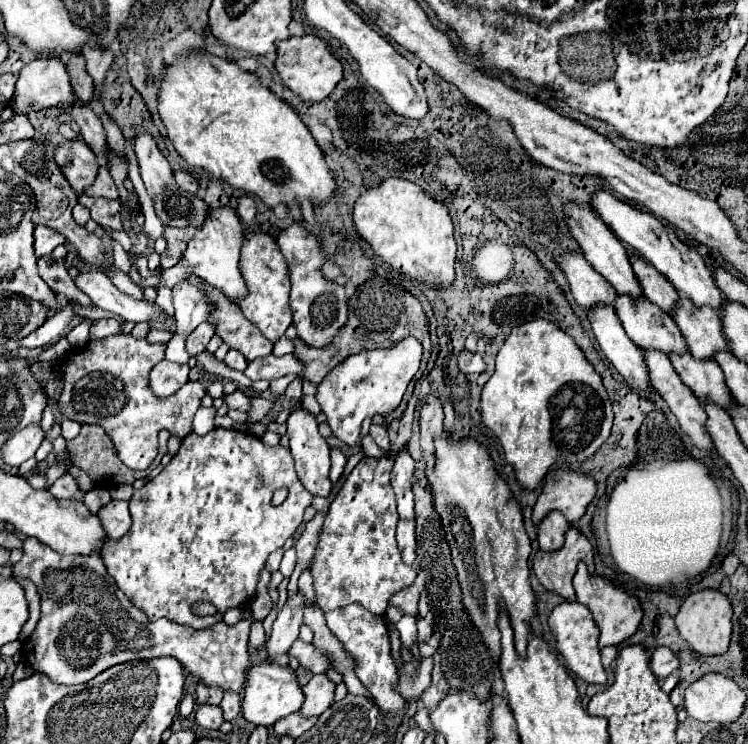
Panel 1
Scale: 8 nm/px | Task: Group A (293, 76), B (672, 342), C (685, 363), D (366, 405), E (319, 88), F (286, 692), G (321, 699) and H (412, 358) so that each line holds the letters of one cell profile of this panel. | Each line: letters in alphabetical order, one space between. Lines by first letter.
A E
B
C
D H
F
G

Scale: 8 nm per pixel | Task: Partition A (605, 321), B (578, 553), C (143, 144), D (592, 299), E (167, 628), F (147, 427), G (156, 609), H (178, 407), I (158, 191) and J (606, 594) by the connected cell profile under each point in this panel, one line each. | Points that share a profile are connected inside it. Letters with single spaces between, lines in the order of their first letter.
A
B
C I
D
E
F H
G
J

